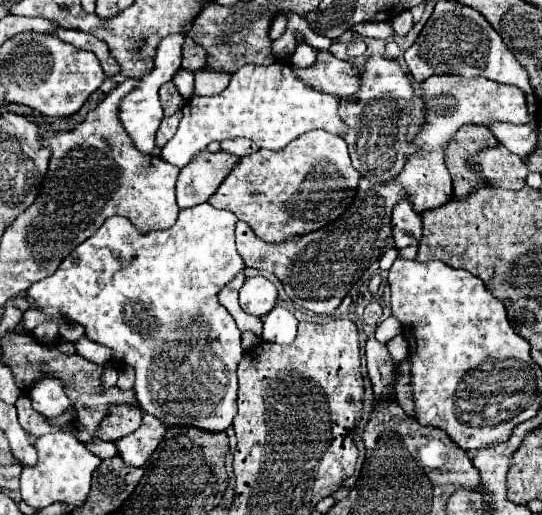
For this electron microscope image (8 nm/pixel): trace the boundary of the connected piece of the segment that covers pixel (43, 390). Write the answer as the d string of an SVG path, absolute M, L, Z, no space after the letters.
M55 377L37 381L29 391L29 397L33 401L33 409L47 419L55 419L71 407L69 399L61 391L61 381Z

